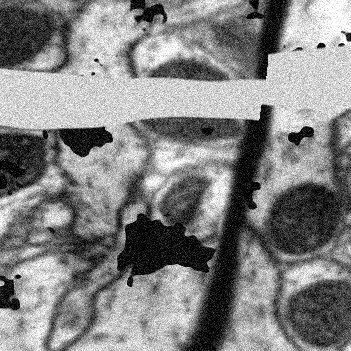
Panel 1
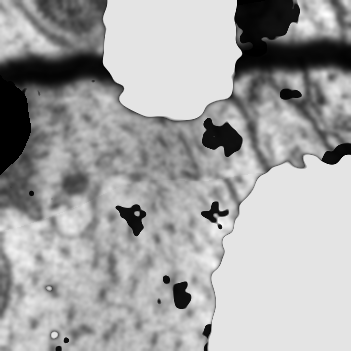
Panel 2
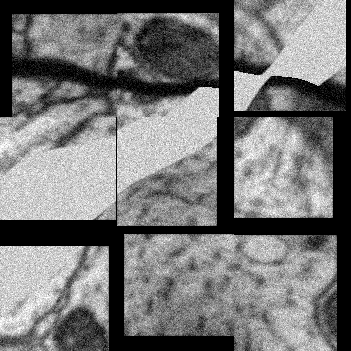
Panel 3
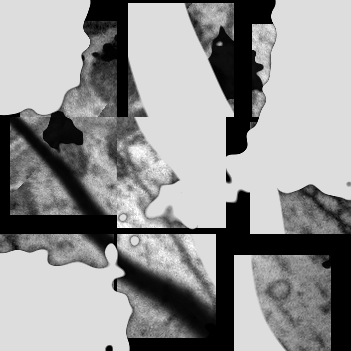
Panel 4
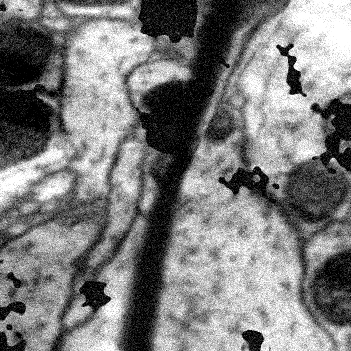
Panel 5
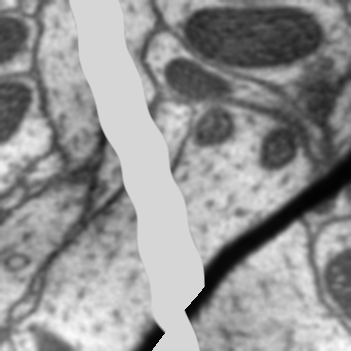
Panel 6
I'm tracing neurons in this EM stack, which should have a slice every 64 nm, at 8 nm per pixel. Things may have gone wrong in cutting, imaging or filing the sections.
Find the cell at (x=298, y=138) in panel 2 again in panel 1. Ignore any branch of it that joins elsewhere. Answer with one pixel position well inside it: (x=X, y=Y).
(x=2, y=334)

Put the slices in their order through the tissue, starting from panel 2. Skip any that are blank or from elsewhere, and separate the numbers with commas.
2, 3, 4, 6, 5, 1

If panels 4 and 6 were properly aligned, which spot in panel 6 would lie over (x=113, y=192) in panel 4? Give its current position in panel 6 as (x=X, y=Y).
(x=234, y=169)

